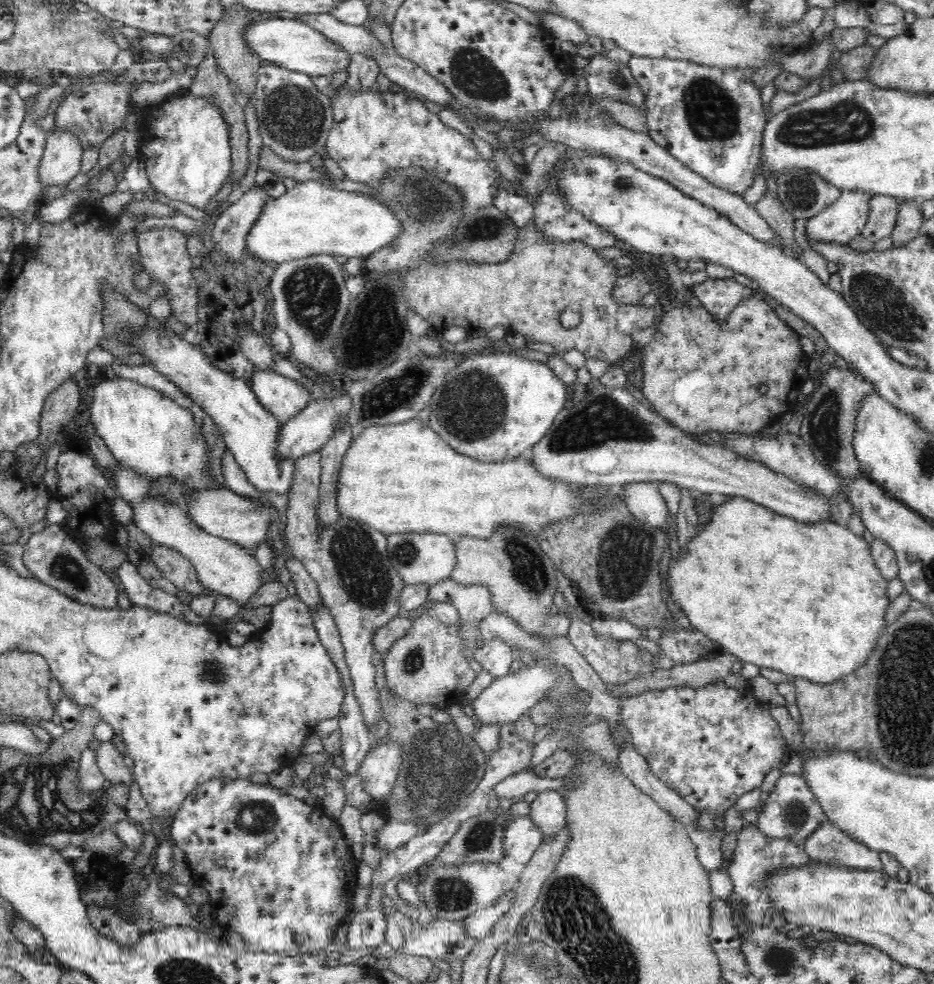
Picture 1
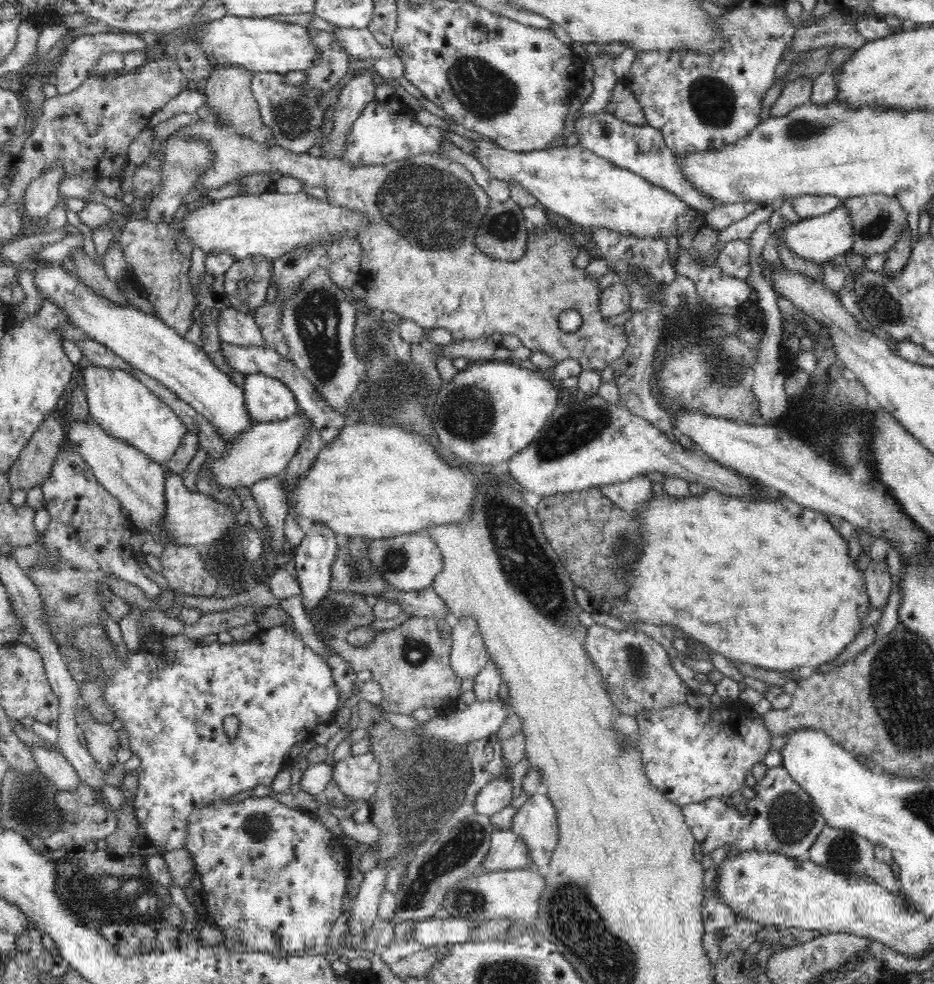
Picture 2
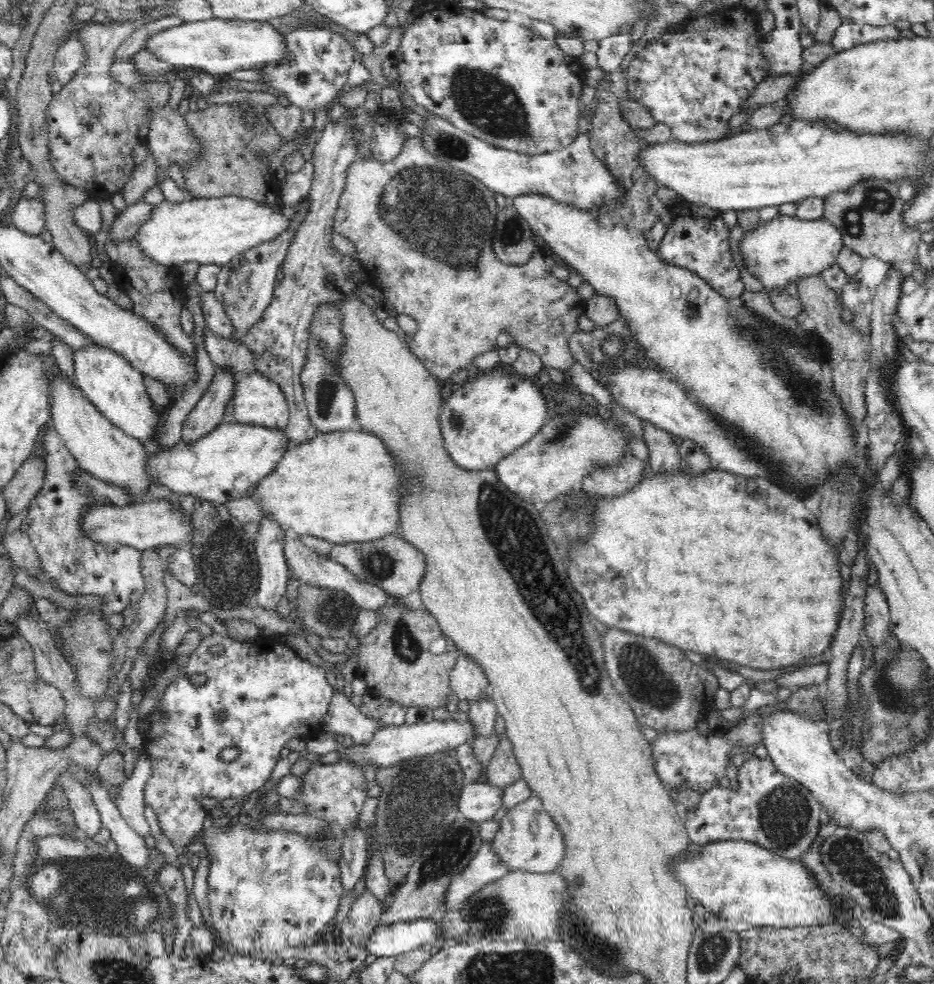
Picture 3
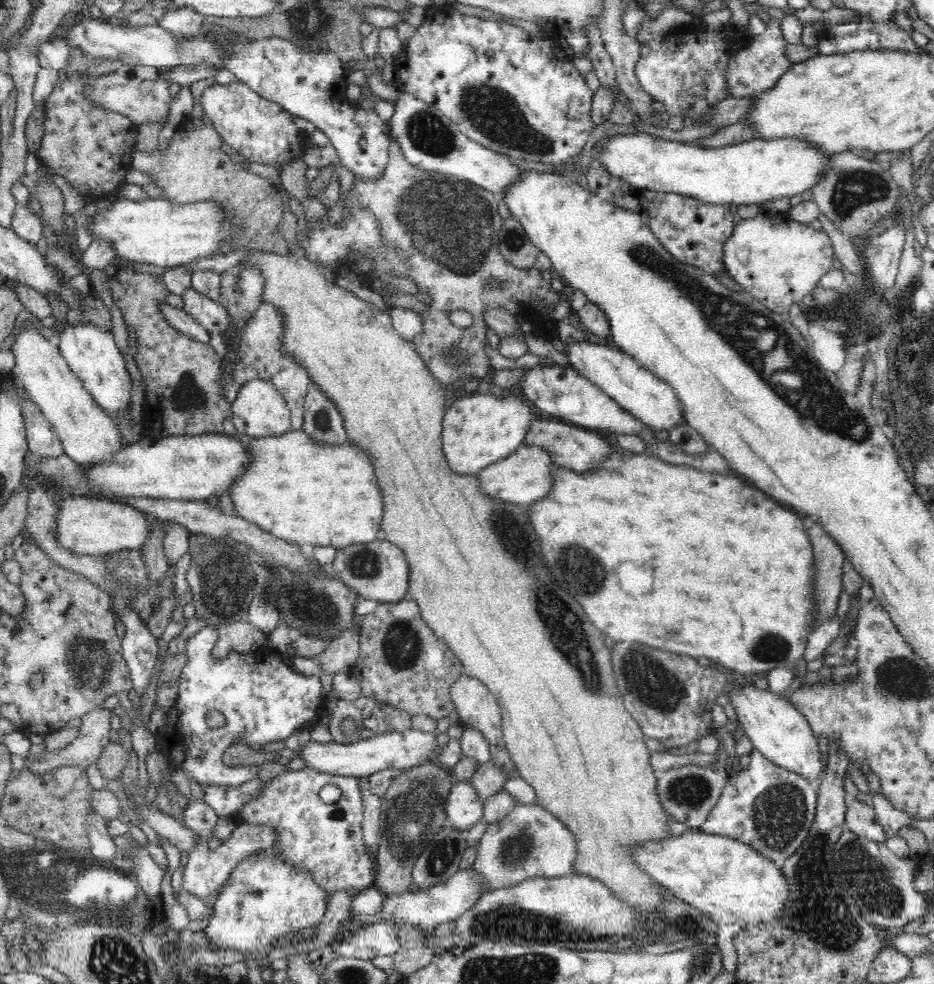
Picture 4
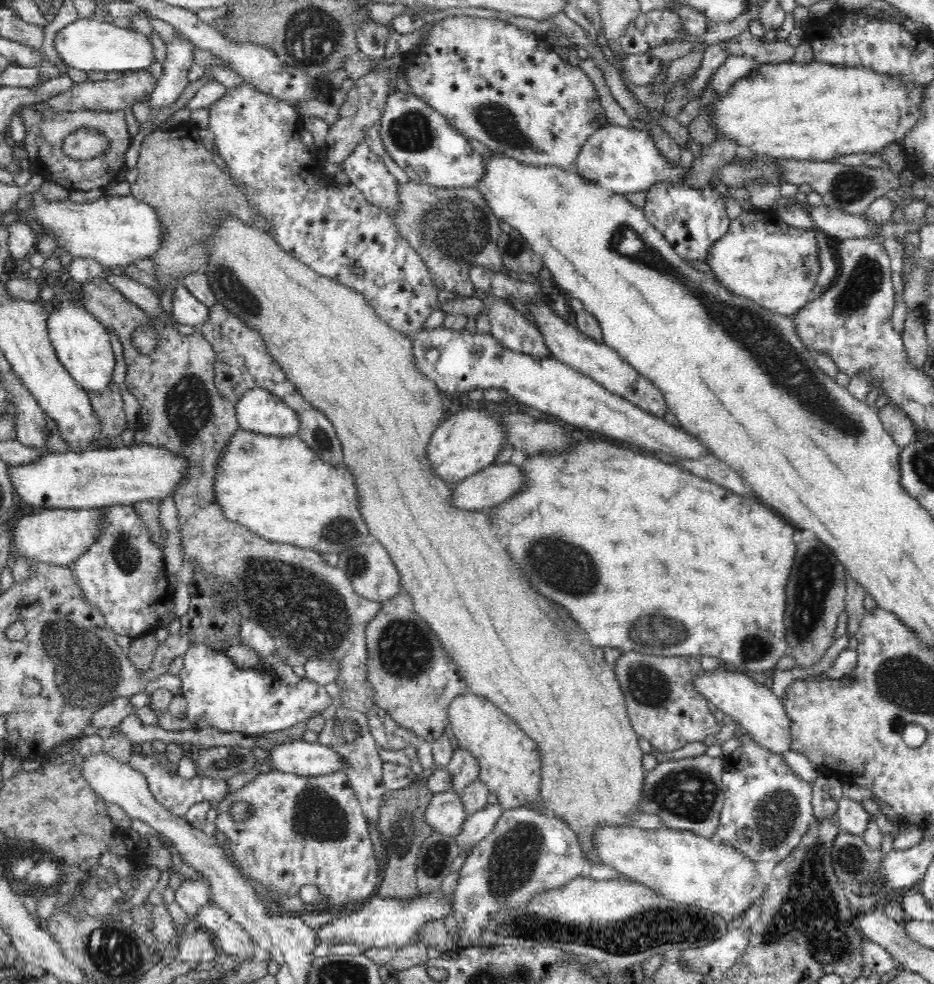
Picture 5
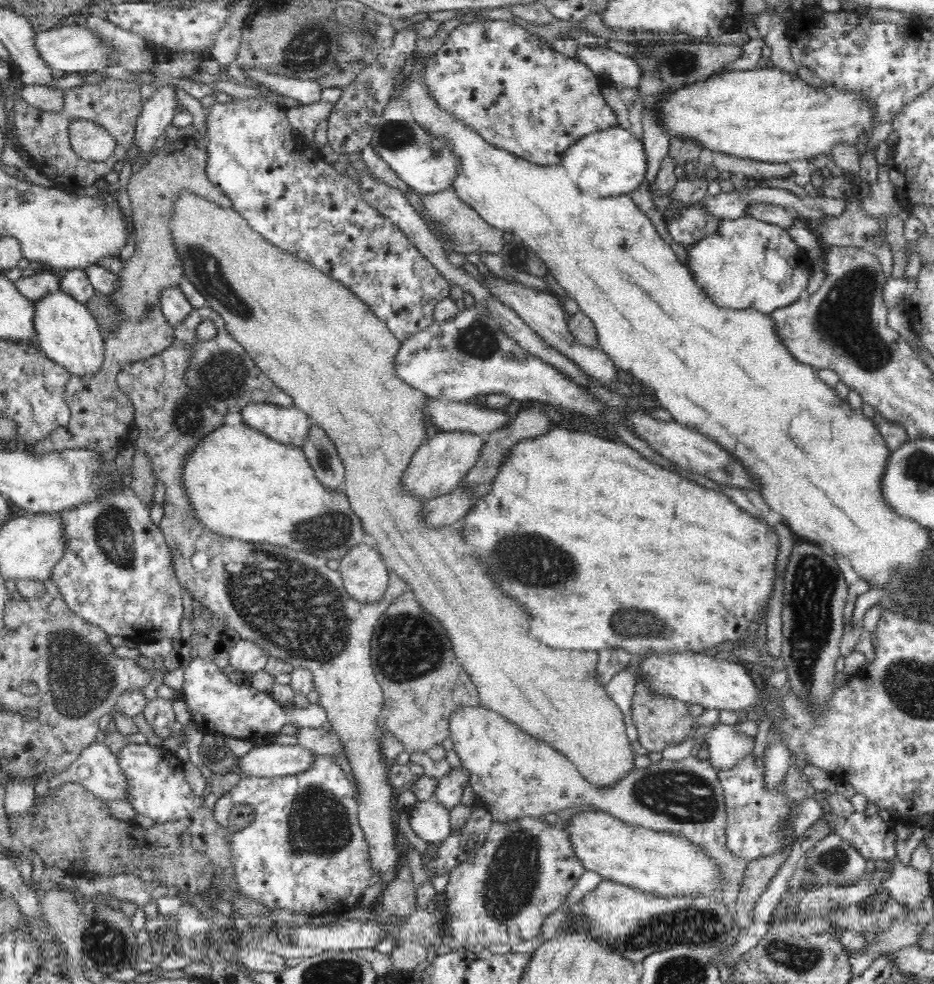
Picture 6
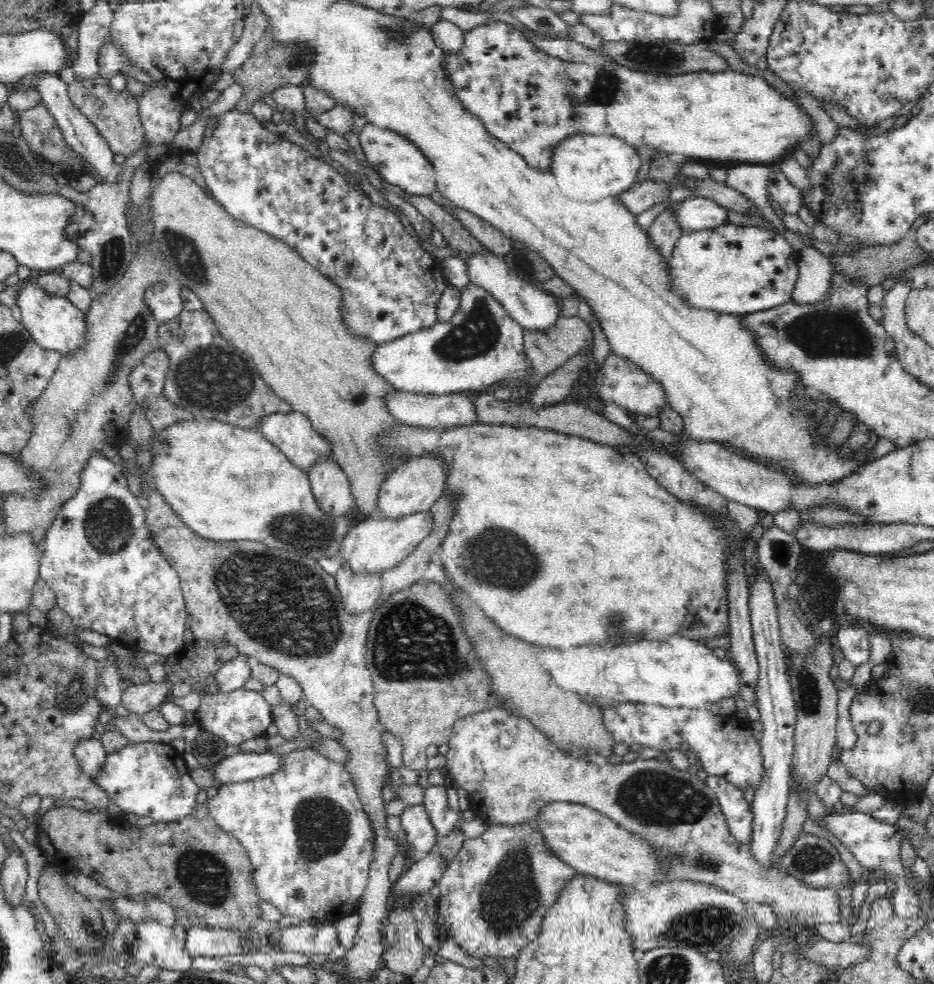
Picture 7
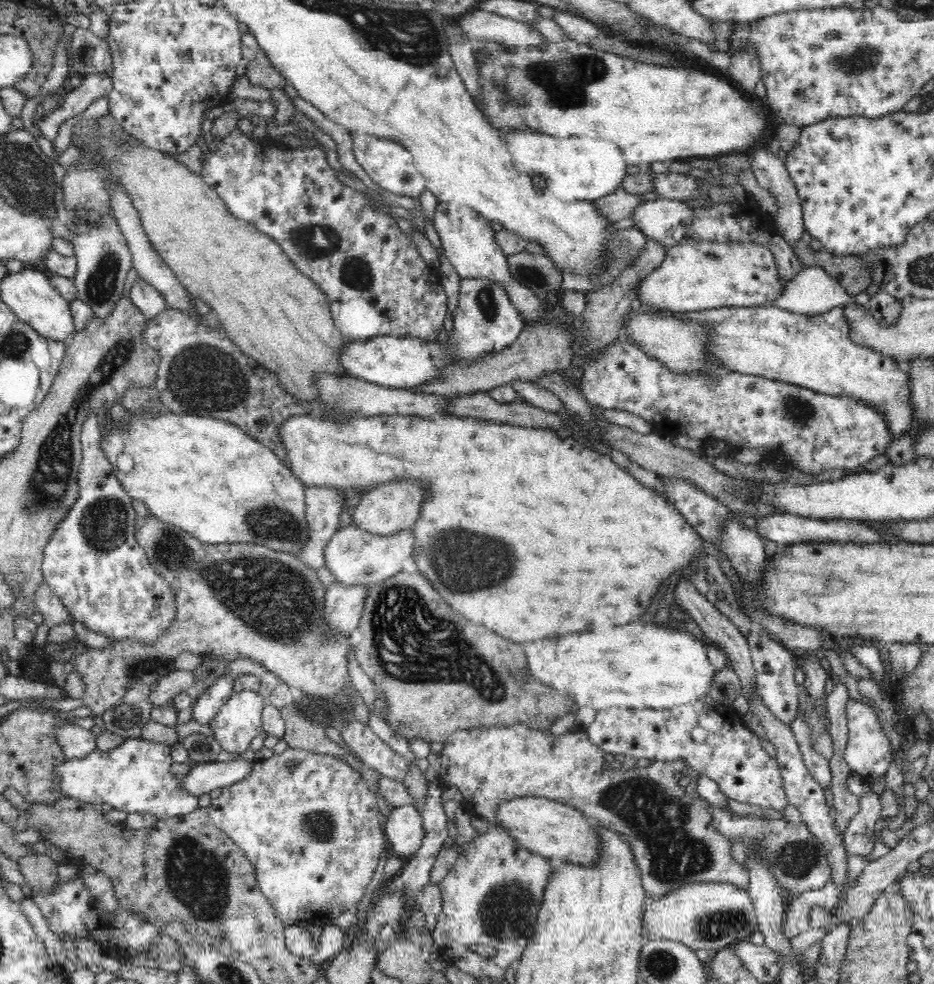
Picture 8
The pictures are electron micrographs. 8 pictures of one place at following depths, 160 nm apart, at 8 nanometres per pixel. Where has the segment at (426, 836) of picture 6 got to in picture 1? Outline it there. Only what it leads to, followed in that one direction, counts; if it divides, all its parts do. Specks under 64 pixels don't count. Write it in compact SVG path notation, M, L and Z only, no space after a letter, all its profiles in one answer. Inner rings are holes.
M531 770L519 771L517 774L508 776L492 789L493 794L490 796L497 797L499 801L503 799L513 799L524 797L525 794L535 790L537 793L555 790L560 791L565 786L564 779L551 780L550 778L541 778Z

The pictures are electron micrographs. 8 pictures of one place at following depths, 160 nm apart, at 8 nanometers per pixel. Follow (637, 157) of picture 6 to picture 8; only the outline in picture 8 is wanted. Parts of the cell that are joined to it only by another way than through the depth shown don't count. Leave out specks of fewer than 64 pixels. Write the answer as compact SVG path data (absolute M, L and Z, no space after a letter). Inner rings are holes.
M498 129L500 139L506 143L510 161L516 171L528 177L541 177L550 192L560 201L578 204L593 201L614 192L626 176L626 161L618 145L593 137L555 137L532 130Z

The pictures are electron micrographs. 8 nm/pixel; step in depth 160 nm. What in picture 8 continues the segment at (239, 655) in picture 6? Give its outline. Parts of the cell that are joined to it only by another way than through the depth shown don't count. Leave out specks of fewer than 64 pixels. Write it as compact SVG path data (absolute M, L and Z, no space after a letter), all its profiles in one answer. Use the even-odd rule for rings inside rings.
M220 677L208 690L193 704L191 718L204 726L211 726L218 711L231 697L234 688L234 679Z

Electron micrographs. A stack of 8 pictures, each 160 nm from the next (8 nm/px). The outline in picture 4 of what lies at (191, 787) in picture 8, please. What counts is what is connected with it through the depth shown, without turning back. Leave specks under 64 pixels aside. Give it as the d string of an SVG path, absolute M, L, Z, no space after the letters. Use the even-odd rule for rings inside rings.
M418 730L412 732L394 732L394 734L376 735L370 740L360 740L356 744L337 744L333 741L328 744L320 744L313 740L309 741L304 748L298 751L298 759L304 761L305 768L316 770L323 774L334 774L348 777L370 777L376 772L389 768L410 769L424 765L433 759L437 736L426 734Z

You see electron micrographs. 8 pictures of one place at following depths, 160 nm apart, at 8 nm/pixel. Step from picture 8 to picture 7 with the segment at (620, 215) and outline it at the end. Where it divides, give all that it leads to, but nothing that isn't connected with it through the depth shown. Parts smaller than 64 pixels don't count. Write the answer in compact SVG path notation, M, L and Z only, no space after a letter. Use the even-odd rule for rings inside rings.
M654 181L633 182L632 186L616 196L618 201L633 215L638 215L654 204L668 200L670 190L668 183L654 183Z

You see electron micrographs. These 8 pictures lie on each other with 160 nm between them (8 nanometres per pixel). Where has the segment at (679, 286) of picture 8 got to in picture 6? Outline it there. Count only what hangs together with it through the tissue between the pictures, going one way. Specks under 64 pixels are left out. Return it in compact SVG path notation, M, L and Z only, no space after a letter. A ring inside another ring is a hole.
M748 215L734 220L720 221L717 228L702 240L685 247L688 254L687 268L708 300L727 309L754 309L764 314L788 306L805 296L811 270L807 253L790 238L788 231L777 224L768 224Z

